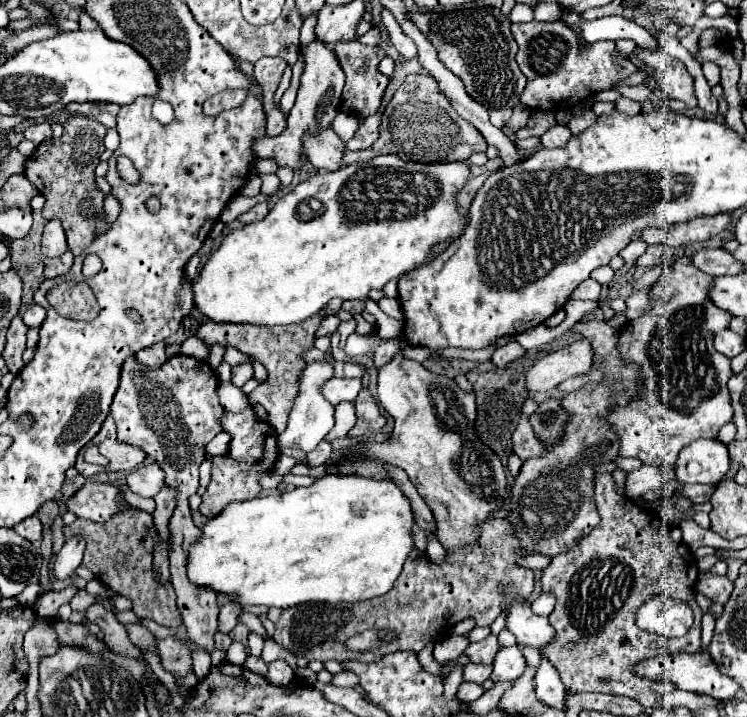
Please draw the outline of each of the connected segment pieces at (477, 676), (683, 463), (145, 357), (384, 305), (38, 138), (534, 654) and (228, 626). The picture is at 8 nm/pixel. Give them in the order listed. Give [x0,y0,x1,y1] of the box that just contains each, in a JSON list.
[[463,664,491,684],[675,440,731,484],[137,342,167,368],[377,298,403,320],[23,120,51,144],[519,646,541,668],[219,604,239,634]]

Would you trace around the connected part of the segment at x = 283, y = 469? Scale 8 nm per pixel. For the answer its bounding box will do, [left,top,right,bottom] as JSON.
[272,454,298,475]

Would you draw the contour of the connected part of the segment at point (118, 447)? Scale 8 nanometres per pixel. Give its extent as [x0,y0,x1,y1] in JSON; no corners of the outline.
[91,414,145,472]

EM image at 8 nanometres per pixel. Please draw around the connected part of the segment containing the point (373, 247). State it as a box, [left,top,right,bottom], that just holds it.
[195,154,471,326]

